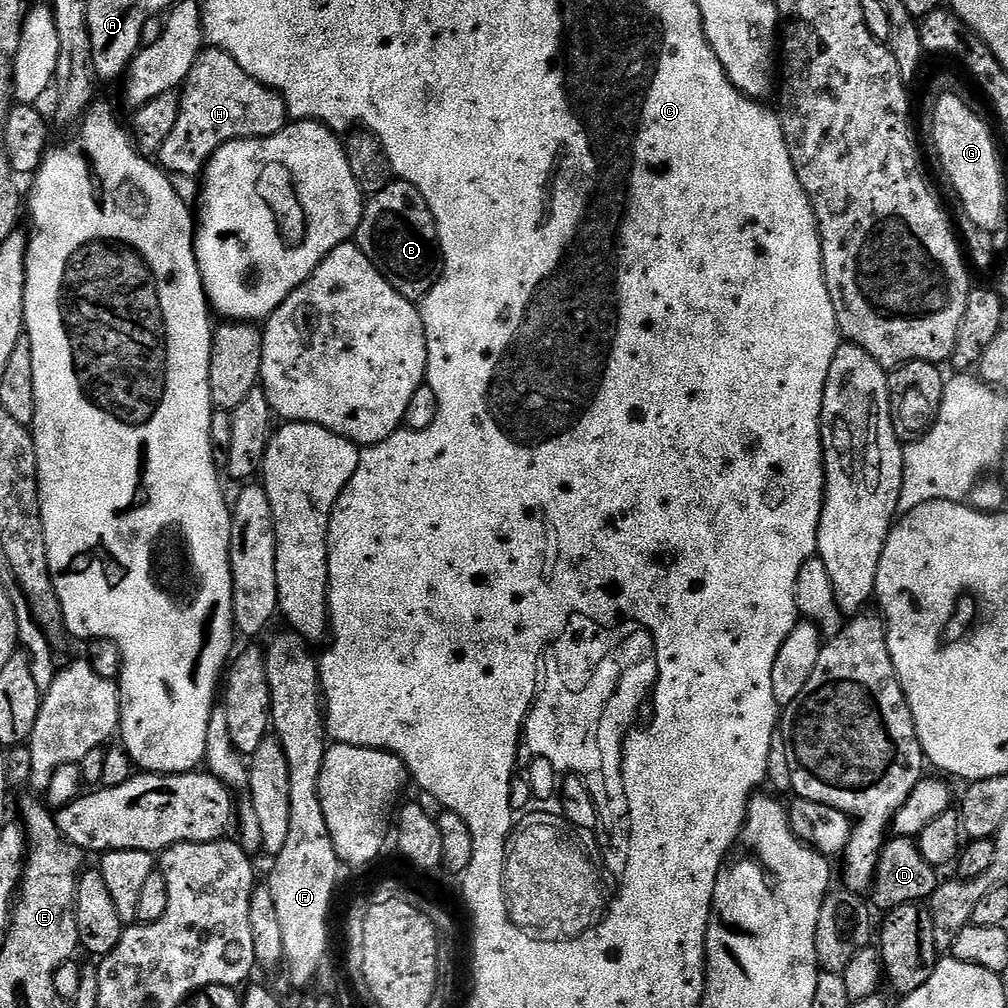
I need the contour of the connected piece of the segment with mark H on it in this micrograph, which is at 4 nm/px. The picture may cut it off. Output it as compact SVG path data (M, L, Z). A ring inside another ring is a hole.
M209 47L200 53L194 70L190 70L190 74L184 80L179 98L178 122L174 122L174 130L170 130L170 138L162 142L162 150L158 154L159 167L173 177L196 175L199 177L205 171L212 155L229 140L259 140L261 136L278 134L290 123L289 101L273 88L268 88L262 82L250 78L250 74L246 74L242 66L238 66L238 62L234 62L234 58L220 48Z

